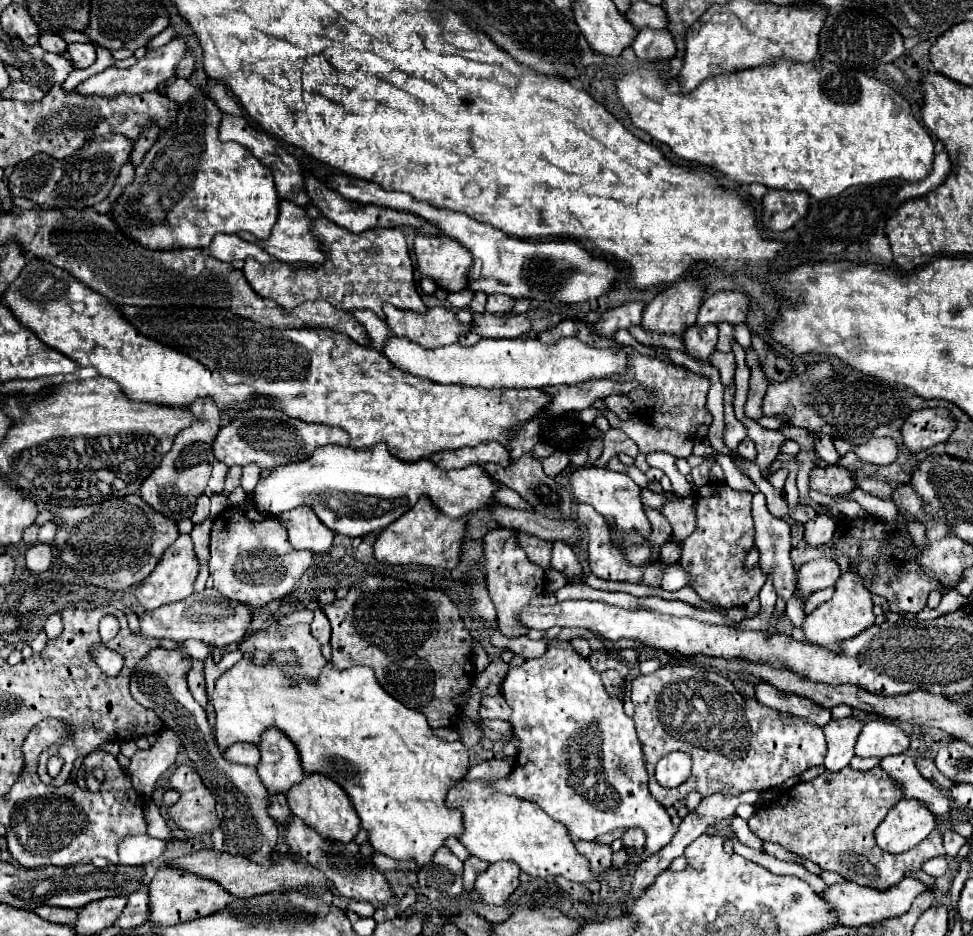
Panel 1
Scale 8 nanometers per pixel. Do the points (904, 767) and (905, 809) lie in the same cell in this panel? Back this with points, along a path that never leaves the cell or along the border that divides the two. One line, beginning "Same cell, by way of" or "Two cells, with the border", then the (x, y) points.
Two cells, with the border (901, 799), (918, 800), (935, 815)

